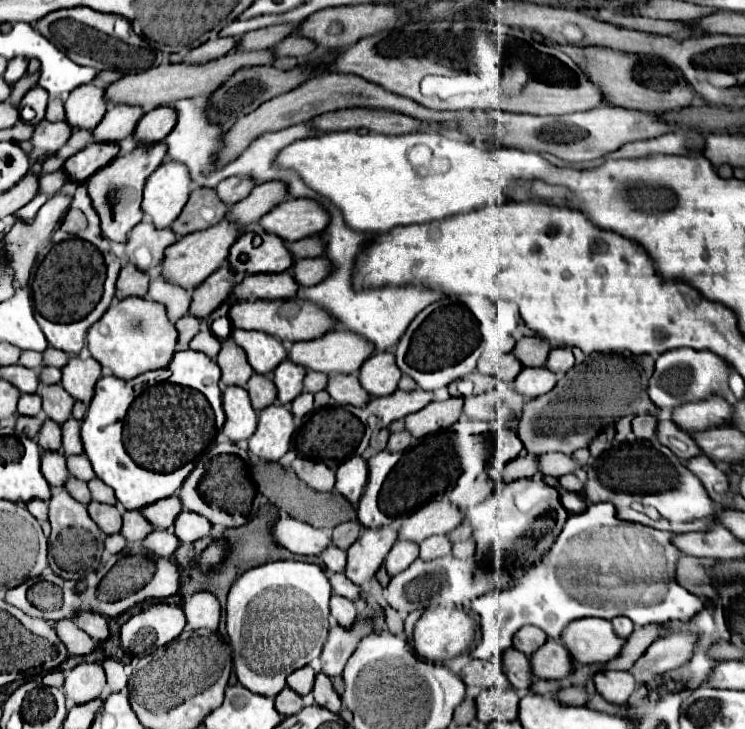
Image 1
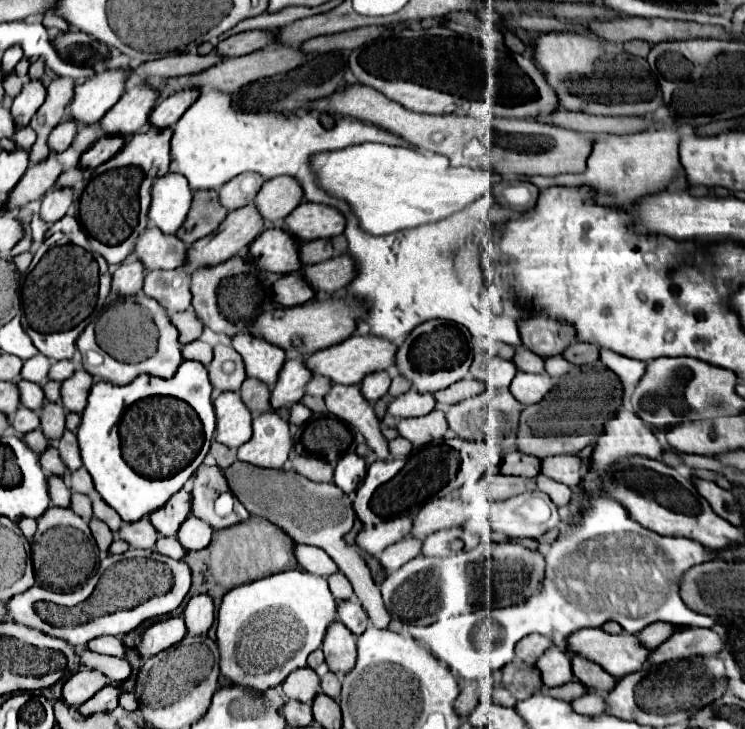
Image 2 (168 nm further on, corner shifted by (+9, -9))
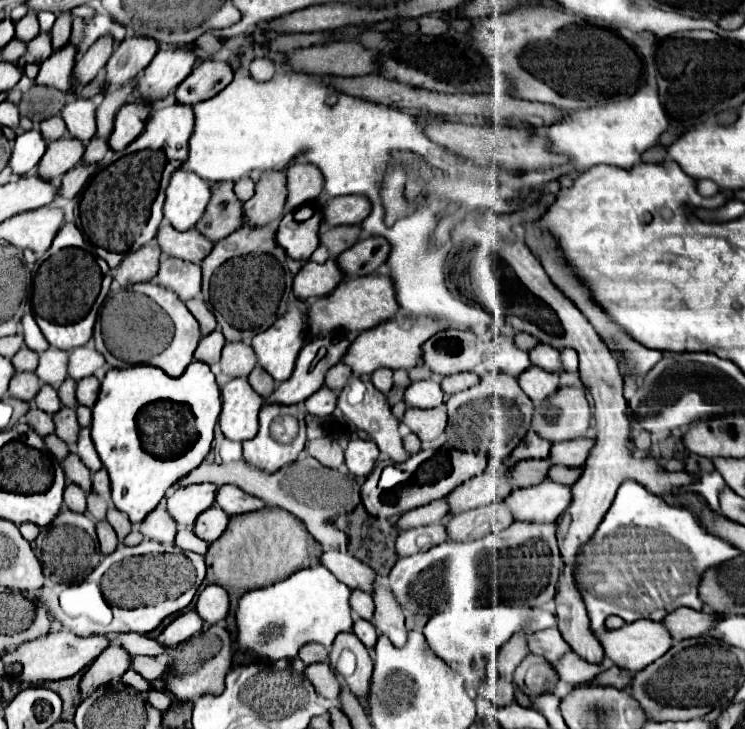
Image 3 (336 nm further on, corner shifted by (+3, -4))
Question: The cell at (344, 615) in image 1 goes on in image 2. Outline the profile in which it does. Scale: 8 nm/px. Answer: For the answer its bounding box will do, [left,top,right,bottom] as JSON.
[323,621,357,673]

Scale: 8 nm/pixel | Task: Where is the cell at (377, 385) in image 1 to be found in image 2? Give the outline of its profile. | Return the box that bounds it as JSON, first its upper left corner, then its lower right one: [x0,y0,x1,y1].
[361,371,391,403]

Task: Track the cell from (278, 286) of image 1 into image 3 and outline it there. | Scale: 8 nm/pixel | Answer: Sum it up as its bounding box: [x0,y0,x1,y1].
[295,260,343,300]

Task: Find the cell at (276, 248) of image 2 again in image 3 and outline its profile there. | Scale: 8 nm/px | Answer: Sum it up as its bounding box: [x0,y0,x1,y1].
[277,214,323,260]

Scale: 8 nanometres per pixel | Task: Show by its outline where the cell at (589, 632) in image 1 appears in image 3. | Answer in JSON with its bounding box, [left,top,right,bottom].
[599,620,673,672]

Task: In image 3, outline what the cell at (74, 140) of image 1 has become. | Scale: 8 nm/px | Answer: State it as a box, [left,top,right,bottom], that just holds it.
[97,92,127,138]

